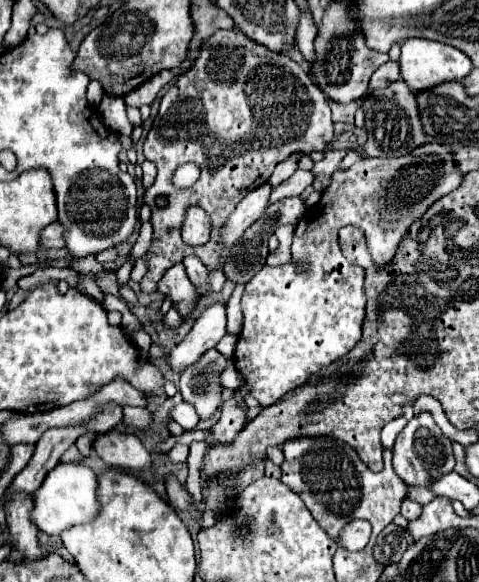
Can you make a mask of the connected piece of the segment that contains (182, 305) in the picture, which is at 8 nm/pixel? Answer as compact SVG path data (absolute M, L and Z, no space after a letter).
M173 265L169 271L165 271L165 275L161 277L161 281L157 283L157 289L165 295L171 297L173 303L177 303L177 309L183 317L187 317L191 313L191 309L195 307L195 303L199 301L199 295L193 289L193 283L187 279L185 267Z

